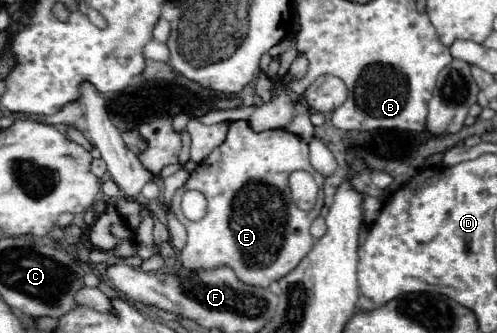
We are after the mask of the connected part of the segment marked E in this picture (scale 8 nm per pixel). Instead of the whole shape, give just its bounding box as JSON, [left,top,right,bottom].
[172,120,322,288]

